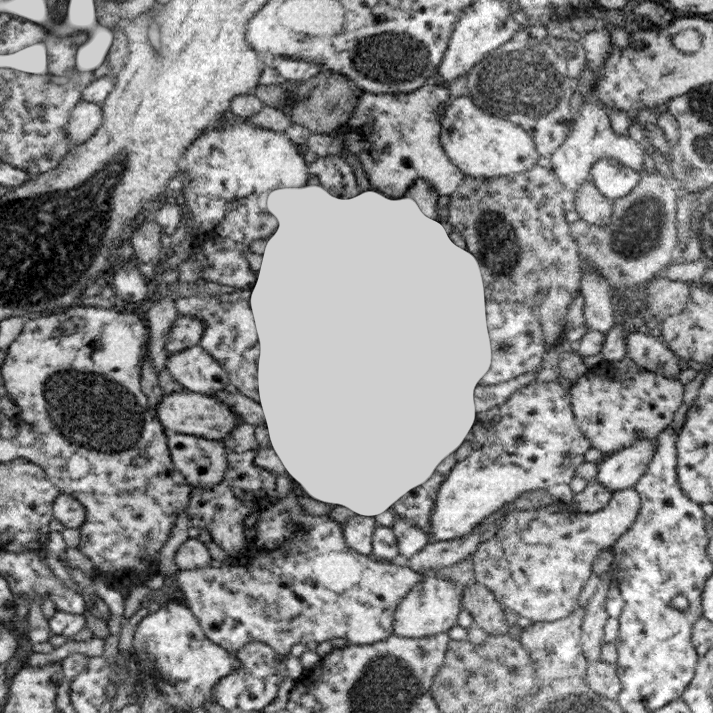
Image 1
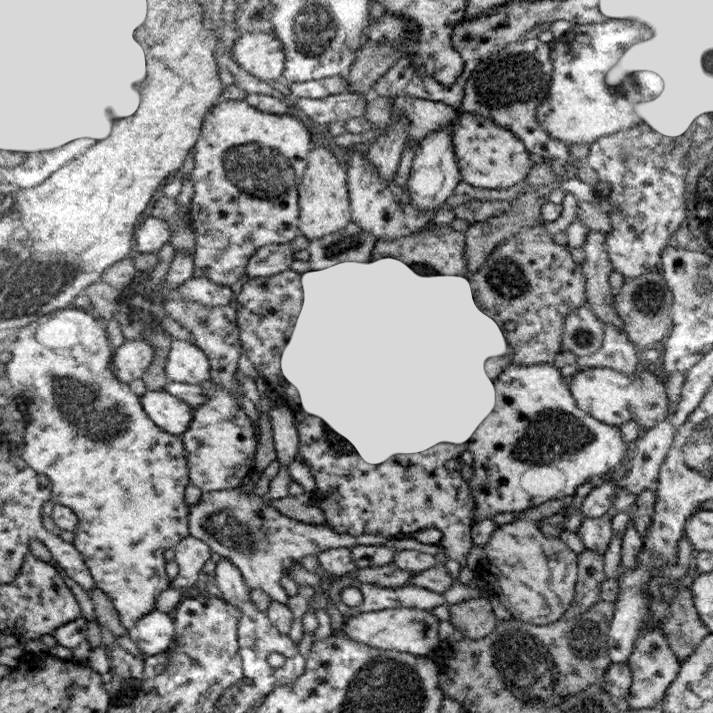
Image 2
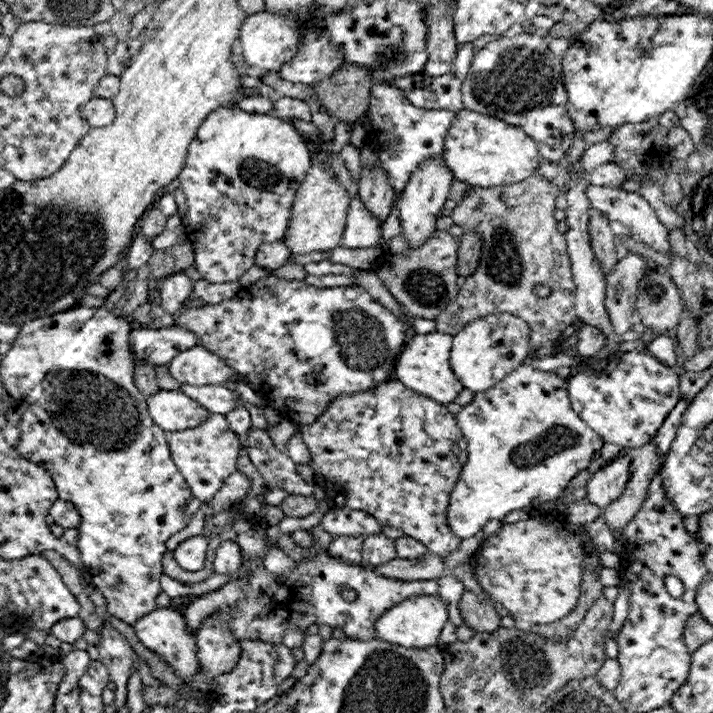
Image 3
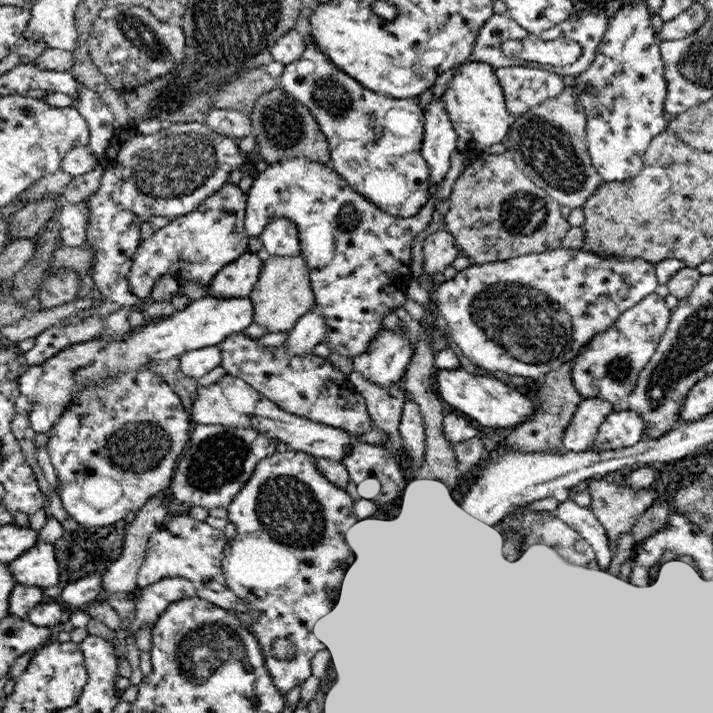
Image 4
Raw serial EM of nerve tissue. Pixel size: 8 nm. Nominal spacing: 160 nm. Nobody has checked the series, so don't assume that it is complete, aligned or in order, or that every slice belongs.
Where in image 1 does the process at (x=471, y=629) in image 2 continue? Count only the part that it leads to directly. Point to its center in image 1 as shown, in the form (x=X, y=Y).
(x=488, y=613)

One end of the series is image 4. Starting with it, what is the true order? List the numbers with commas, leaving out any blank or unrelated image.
4, 1, 3, 2

